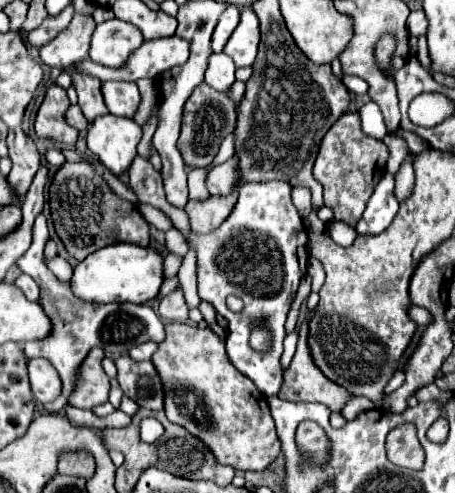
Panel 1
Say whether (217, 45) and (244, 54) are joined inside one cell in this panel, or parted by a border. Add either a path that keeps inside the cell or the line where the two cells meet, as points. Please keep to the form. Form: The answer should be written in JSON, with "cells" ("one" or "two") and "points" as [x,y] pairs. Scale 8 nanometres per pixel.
{"cells":"two","points":[[223,51],[226,42],[228,42],[230,36],[232,35],[232,32],[234,32],[236,26],[238,26],[241,9]]}

